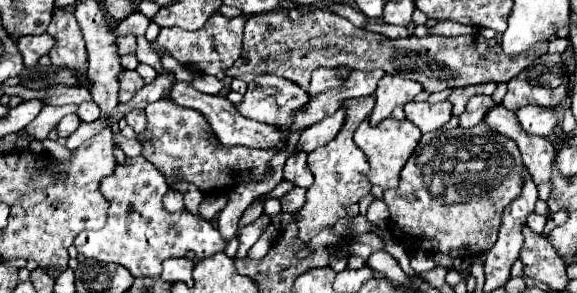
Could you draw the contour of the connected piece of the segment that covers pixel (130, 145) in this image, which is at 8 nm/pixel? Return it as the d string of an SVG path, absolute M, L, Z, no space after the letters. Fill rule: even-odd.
M121 133L117 137L117 145L123 149L123 153L127 157L135 157L135 155L141 155L141 147L139 147L139 141L137 139L125 139Z

